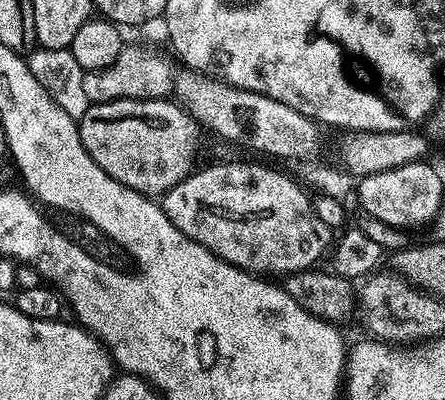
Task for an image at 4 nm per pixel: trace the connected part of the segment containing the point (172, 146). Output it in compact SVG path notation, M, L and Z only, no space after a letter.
M157 99L155 101L111 101L101 105L89 104L87 111L78 120L82 147L118 183L130 187L134 191L153 199L169 193L178 183L182 183L197 168L196 152L200 149L200 134L202 129L194 118L184 108L172 99Z

